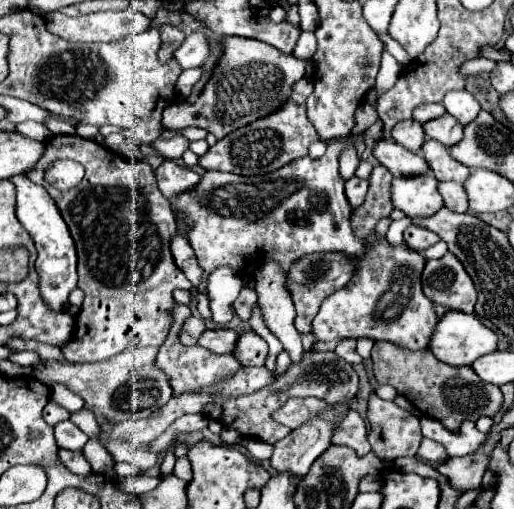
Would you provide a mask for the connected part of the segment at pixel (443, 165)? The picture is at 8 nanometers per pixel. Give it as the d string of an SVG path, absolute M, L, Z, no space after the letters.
M426 140L420 152L428 160L428 166L430 166L432 174L436 176L436 180L464 182L464 176L468 176L468 172L470 172L466 166L452 160L452 156L448 154L448 148L436 140Z

